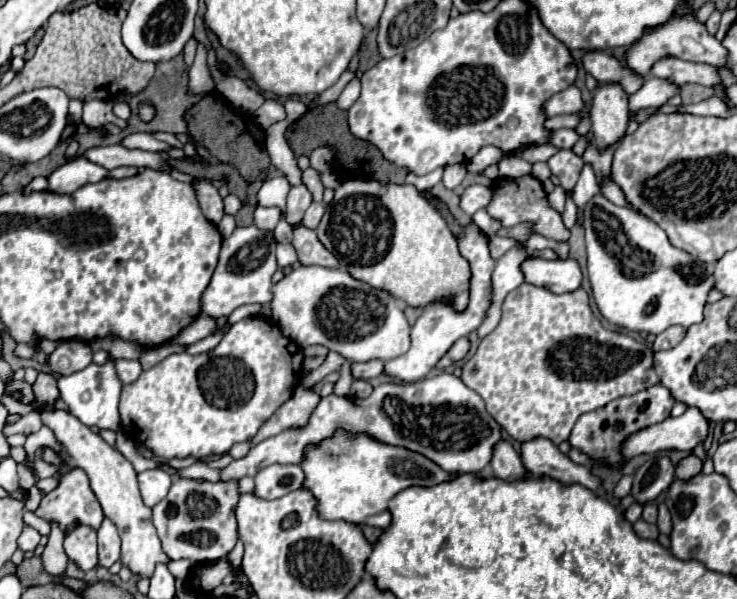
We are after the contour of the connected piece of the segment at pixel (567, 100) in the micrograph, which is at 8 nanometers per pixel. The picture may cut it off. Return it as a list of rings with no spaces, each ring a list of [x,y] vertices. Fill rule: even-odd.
[[[572,86],[572,88],[566,88],[564,92],[558,92],[556,96],[552,96],[552,100],[548,100],[548,104],[544,104],[544,110],[548,112],[548,116],[580,112],[580,110],[584,110],[584,100],[582,100],[580,90],[576,86]]]

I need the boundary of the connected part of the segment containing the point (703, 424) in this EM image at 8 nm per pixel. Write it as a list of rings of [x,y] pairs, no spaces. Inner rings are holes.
[[[688,408],[678,418],[666,418],[660,424],[642,428],[622,442],[622,456],[626,460],[638,454],[660,450],[686,450],[692,452],[698,442],[706,438],[708,422],[698,408]]]

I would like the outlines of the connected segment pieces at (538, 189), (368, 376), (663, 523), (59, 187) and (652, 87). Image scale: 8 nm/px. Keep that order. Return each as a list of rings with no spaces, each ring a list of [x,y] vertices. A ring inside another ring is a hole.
[[[522,176],[516,180],[502,180],[498,186],[494,186],[494,200],[486,210],[490,216],[498,218],[504,228],[516,226],[518,222],[532,222],[534,232],[542,234],[546,238],[568,240],[568,236],[570,236],[570,232],[562,224],[562,216],[558,212],[554,212],[552,208],[548,208],[546,192],[542,190],[542,184],[532,176]]]
[[[370,360],[364,364],[352,364],[352,376],[362,378],[362,380],[372,380],[378,378],[384,372],[384,362],[382,360]]]
[[[660,504],[658,506],[658,528],[660,528],[660,532],[664,532],[664,534],[670,534],[670,528],[672,528],[672,522],[670,522],[670,512],[668,512],[668,508],[666,508],[666,504]]]
[[[84,158],[80,160],[68,160],[62,168],[52,172],[48,176],[48,190],[56,194],[70,194],[76,188],[90,184],[90,182],[100,182],[108,176],[106,168],[100,168]]]
[[[648,78],[648,84],[644,84],[644,88],[640,88],[640,92],[628,96],[630,112],[638,112],[642,108],[660,108],[672,96],[680,94],[680,90],[682,90],[682,86],[674,84],[672,80]]]

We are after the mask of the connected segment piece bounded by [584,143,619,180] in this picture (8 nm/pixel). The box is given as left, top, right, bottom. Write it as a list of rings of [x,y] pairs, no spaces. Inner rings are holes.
[[[619,143],[610,146],[606,152],[598,152],[596,146],[590,146],[584,154],[584,162],[590,162],[594,166],[594,172],[600,180],[600,176],[610,176],[610,162],[612,162],[612,152],[615,152]]]

